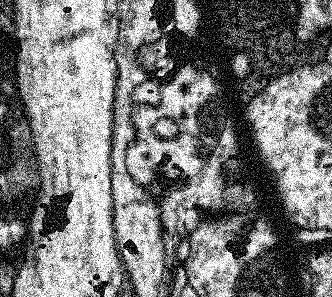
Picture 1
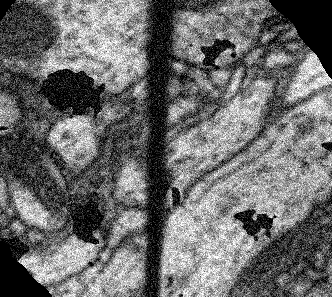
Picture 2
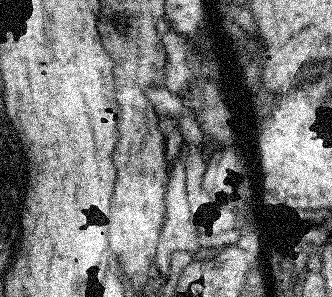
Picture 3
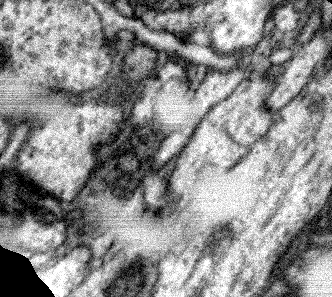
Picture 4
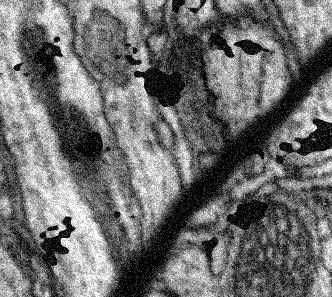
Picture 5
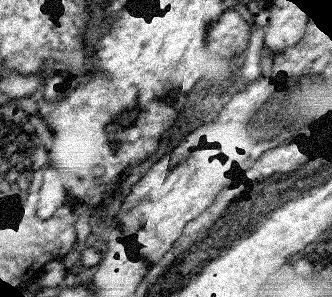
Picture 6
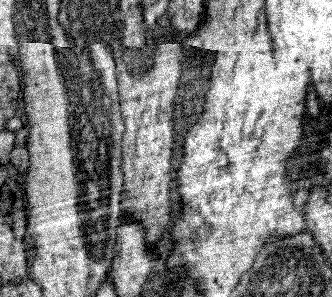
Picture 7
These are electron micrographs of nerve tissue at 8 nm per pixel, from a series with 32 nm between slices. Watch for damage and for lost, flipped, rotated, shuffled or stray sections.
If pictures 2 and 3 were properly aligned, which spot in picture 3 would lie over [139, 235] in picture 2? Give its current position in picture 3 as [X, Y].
[156, 63]

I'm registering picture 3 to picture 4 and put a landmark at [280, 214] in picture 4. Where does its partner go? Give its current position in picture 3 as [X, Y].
[52, 173]

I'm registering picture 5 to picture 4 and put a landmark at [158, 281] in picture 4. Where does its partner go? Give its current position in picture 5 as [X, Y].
[86, 68]

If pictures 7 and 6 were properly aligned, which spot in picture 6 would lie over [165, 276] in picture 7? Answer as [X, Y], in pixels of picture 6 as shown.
[93, 237]

